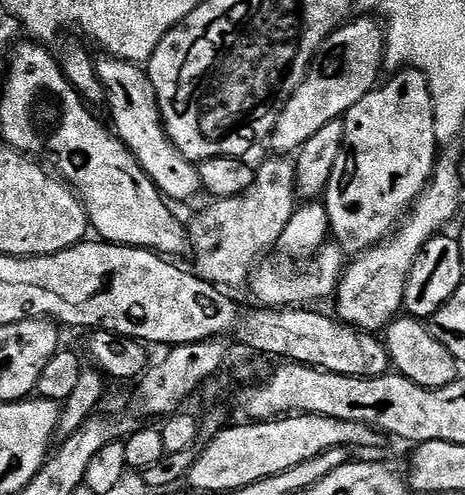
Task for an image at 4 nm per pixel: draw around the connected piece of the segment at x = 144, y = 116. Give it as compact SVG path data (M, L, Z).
M103 55L97 61L98 78L104 88L105 111L110 111L113 131L122 145L134 155L138 165L150 181L158 187L167 201L190 200L199 194L199 169L170 142L170 136L162 124L162 115L158 110L158 99L149 75L139 65Z

